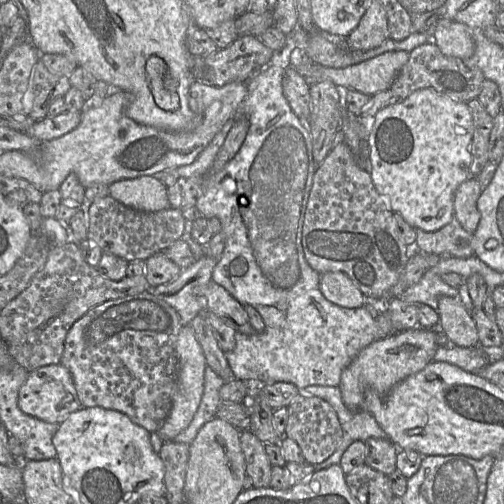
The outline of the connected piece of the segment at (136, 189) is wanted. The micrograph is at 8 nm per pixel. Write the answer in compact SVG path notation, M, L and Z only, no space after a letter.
M155 176L119 180L110 184L108 190L113 199L138 211L170 208L167 187Z

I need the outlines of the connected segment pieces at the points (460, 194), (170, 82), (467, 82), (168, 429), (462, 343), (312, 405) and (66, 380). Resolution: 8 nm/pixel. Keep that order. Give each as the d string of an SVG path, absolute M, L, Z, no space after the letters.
M472 177L460 184L454 194L454 217L470 233L476 231L481 219L477 201L482 191L478 180Z
M151 56L146 62L146 74L156 104L165 111L176 111L180 106L179 95L176 92L178 82L167 73L166 63L157 56Z
M429 42L414 48L409 53L407 63L396 76L390 90L404 100L414 91L434 89L440 94L467 103L478 98L484 80L481 71L467 67L461 59L443 54L434 42Z
M184 325L181 328L175 343L175 352L178 358L178 373L172 405L162 427L156 432L163 443L171 442L174 437L188 427L200 404L204 388L204 371L207 364L201 345L189 325Z
M441 297L438 301L439 331L452 346L472 348L479 345L478 331L470 311L459 298Z
M297 395L288 405L284 437L294 440L307 463L315 465L325 461L337 449L342 439L342 428L334 409L317 397Z
M51 364L29 372L21 386L18 406L27 415L48 423L62 423L69 414L82 407L69 370L59 364Z

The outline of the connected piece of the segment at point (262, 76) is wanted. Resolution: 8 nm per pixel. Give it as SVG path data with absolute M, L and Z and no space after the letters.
M267 65L247 82L247 96L232 121L245 117L249 129L237 154L219 172L208 174L228 135L221 130L193 163L177 170L180 177L204 177L204 191L195 206L196 212L206 219L217 217L226 236L225 248L212 271L212 280L243 306L254 307L265 324L262 333L235 333L235 348L224 353L234 378L243 381L254 379L262 385L290 383L298 389L339 387L342 371L361 350L377 340L377 324L365 307L347 309L326 300L319 288L321 274L305 259L302 227L317 165L307 125L293 112L284 96L284 73L285 69L279 65Z

